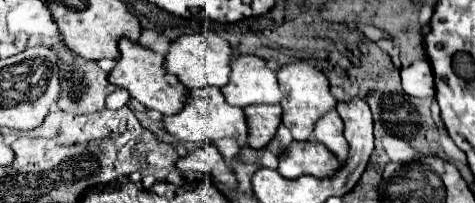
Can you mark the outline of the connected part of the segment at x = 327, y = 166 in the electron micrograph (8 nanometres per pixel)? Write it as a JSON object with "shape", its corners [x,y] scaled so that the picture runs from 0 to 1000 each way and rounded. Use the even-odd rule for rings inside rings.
{"shape":[[[615,695],[602,724],[602,754],[589,764],[585,852],[611,882],[632,862],[691,872],[691,862],[703,862],[712,823],[716,823],[716,793],[678,704]]]}

